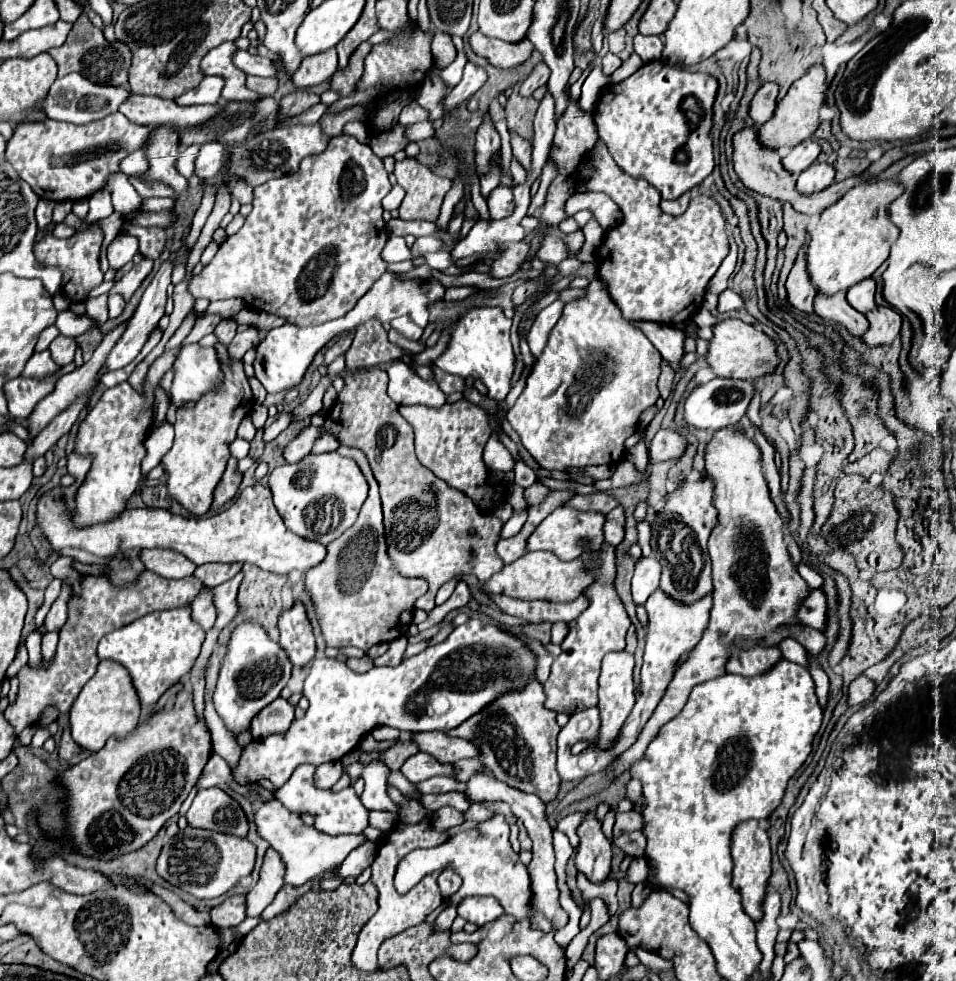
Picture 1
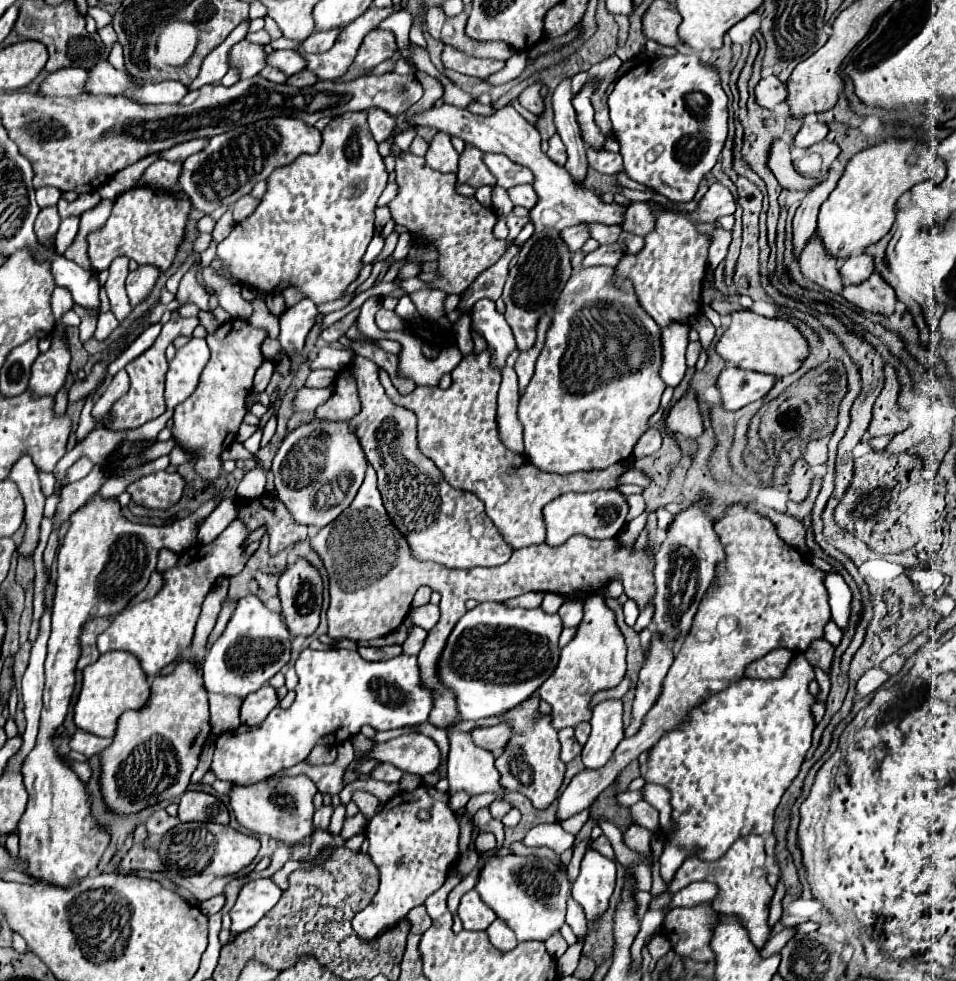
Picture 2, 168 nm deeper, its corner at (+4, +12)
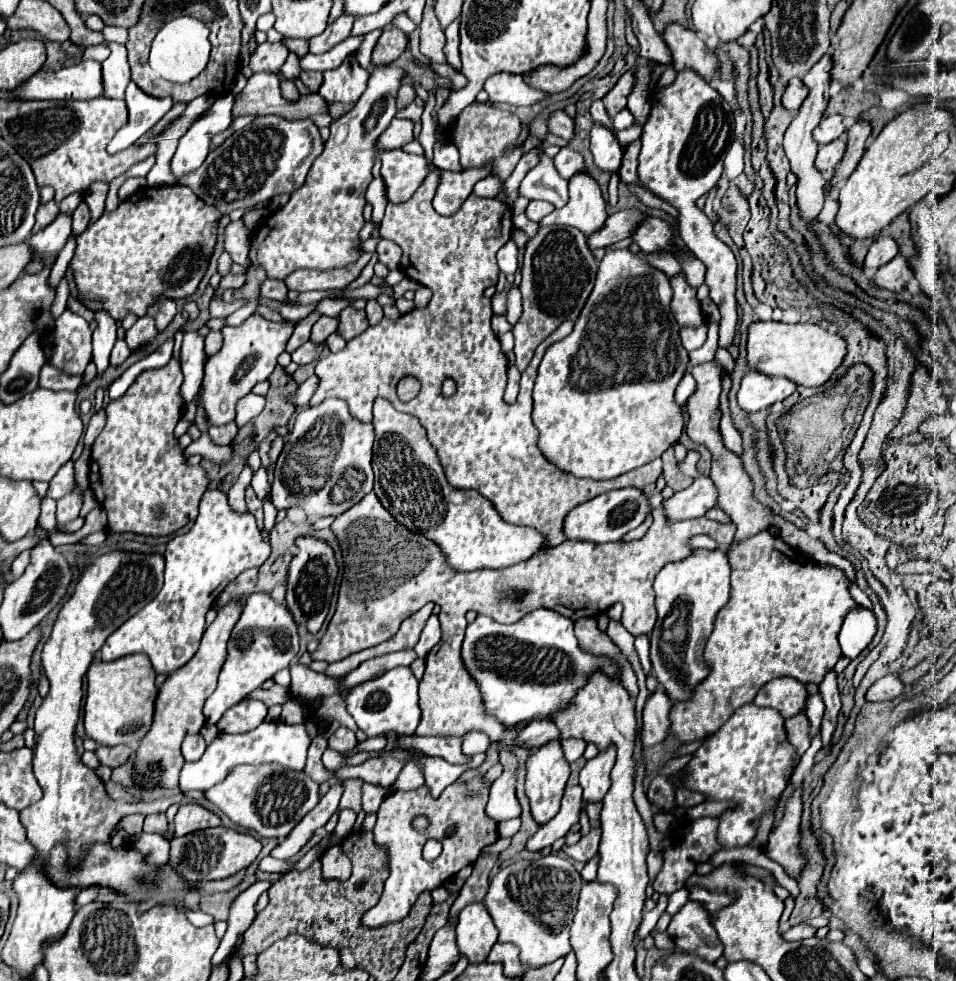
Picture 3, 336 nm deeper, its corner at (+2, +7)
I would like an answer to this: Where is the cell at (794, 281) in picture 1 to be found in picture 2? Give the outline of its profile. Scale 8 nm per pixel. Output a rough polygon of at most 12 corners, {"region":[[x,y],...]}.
{"region":[[828,173],[806,193],[794,215],[796,257],[814,237],[820,205],[840,173]]}

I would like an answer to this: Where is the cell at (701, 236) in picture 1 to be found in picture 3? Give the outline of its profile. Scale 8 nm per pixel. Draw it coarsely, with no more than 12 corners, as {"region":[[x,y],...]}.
{"region":[[670,278],[672,314],[680,326],[704,324],[696,290]]}

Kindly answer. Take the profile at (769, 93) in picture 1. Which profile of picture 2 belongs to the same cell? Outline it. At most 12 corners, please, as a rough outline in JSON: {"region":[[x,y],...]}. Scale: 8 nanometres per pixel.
{"region":[[774,75],[756,85],[756,103],[774,109],[786,89]]}

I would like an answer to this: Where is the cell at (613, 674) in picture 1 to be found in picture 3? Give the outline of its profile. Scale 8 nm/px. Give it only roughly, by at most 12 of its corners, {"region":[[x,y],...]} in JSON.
{"region":[[612,748],[580,772],[586,804],[602,802],[610,786]]}

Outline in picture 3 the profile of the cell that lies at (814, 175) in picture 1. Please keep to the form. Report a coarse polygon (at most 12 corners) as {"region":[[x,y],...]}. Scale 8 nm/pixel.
{"region":[[836,138],[816,156],[820,172],[834,172],[846,152],[846,140]]}

